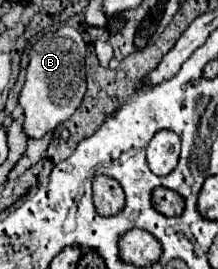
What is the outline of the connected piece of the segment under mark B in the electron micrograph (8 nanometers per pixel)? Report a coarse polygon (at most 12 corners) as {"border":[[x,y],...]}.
{"border":[[59,27],[29,51],[23,131],[41,139],[85,95],[85,41]]}

